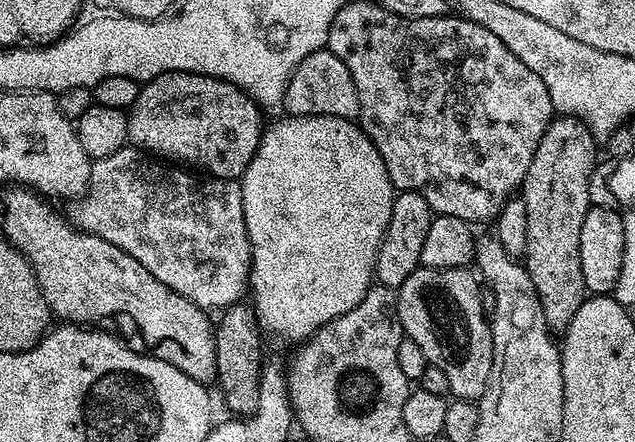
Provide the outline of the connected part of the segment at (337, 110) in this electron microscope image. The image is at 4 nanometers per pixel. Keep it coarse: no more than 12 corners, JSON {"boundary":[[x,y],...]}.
{"boundary":[[328,48],[300,60],[282,105],[295,118],[354,120],[352,72]]}

